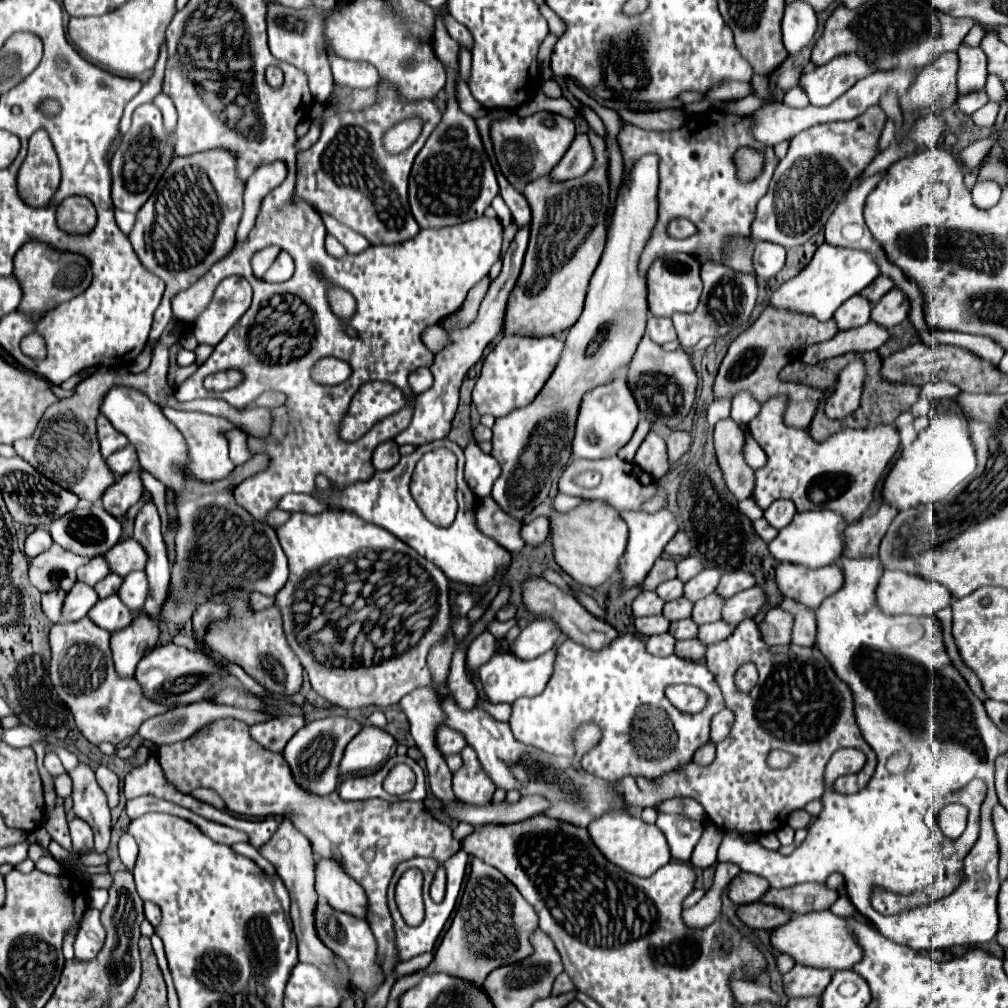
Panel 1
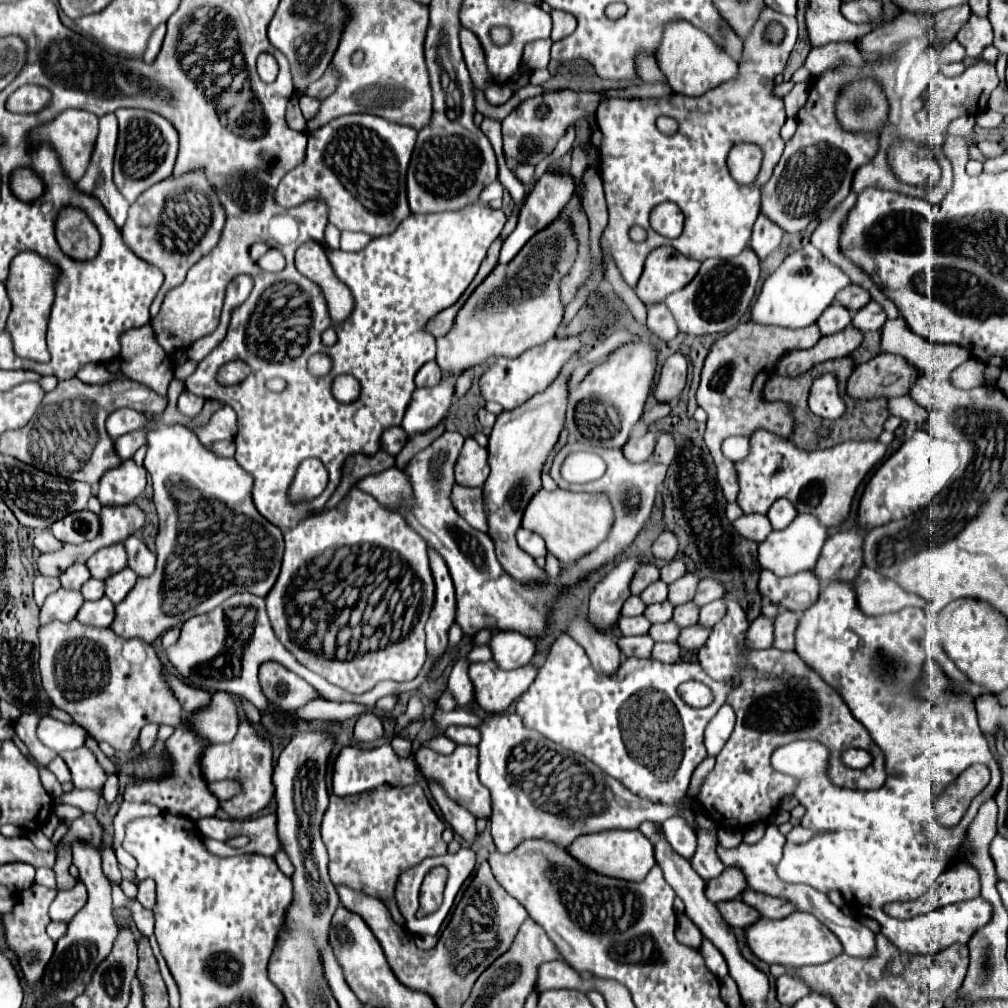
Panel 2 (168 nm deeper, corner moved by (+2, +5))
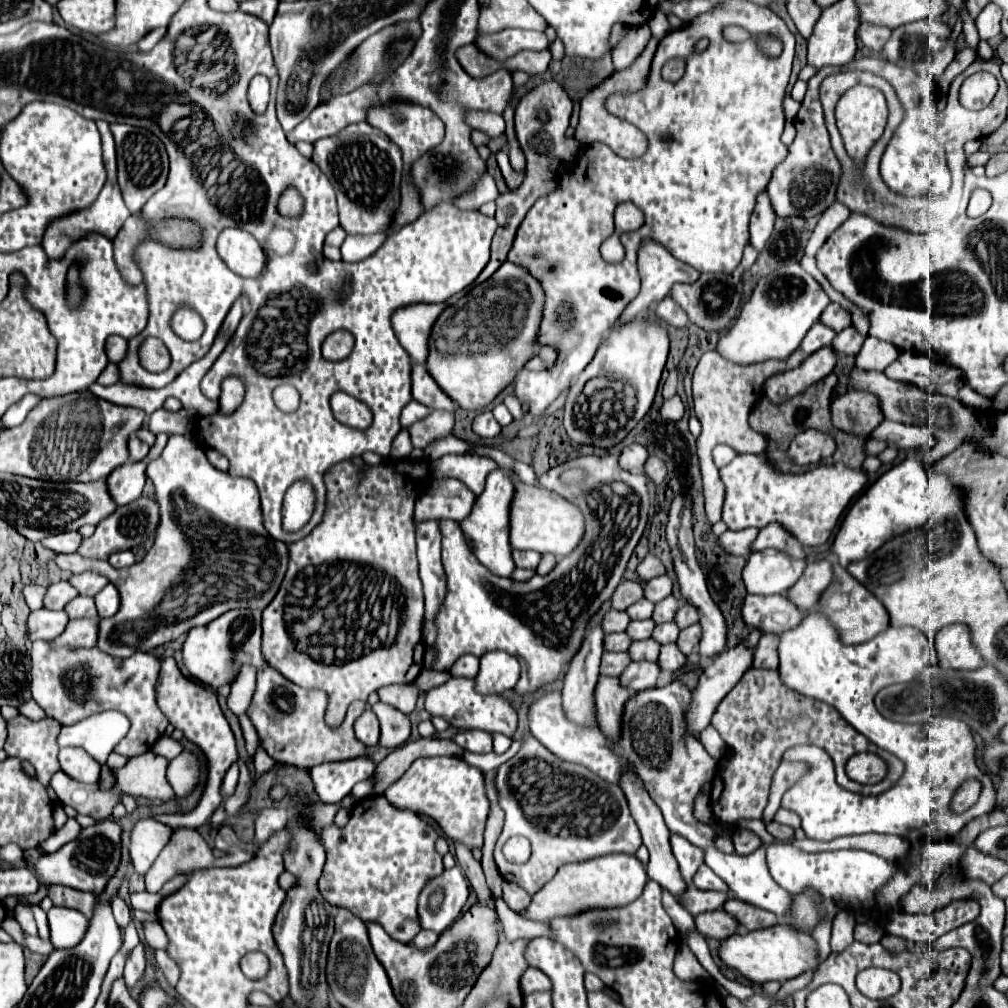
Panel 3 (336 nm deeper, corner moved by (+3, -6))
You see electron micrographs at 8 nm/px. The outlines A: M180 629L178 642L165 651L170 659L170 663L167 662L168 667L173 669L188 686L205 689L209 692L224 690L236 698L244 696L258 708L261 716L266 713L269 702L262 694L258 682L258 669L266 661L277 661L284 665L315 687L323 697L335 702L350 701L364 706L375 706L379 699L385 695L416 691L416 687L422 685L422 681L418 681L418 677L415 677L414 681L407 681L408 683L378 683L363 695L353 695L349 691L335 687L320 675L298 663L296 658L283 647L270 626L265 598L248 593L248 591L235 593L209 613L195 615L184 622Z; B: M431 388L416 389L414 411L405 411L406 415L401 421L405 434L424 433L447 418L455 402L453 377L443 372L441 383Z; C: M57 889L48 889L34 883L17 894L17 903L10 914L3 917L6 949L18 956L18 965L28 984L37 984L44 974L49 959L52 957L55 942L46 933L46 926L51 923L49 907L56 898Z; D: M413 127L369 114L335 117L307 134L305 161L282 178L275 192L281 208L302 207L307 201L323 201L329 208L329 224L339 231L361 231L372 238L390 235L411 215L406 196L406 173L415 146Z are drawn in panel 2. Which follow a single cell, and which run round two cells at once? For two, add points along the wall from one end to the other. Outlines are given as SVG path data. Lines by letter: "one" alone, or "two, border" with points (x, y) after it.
A: one
B: one
C: one
D: one

